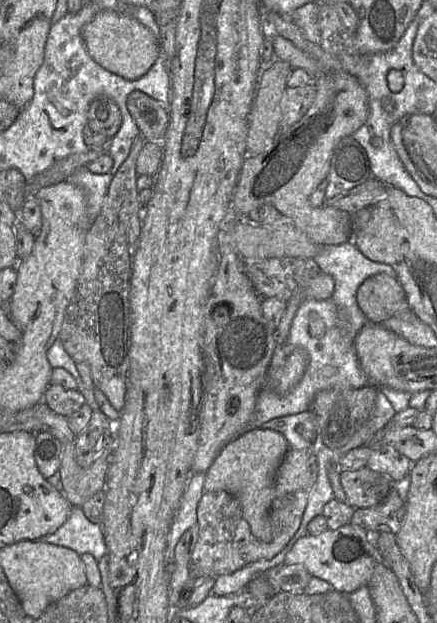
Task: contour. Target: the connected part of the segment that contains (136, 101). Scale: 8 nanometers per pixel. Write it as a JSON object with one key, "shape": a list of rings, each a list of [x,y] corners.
{"shape":[[[135,90],[128,96],[127,107],[145,140],[164,146],[169,113],[162,104],[148,94]]]}

